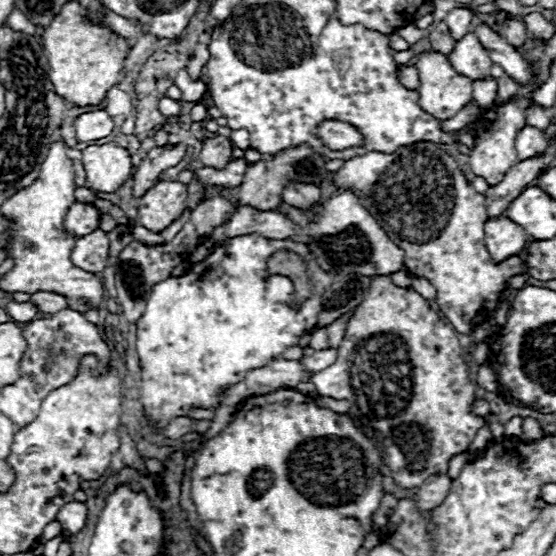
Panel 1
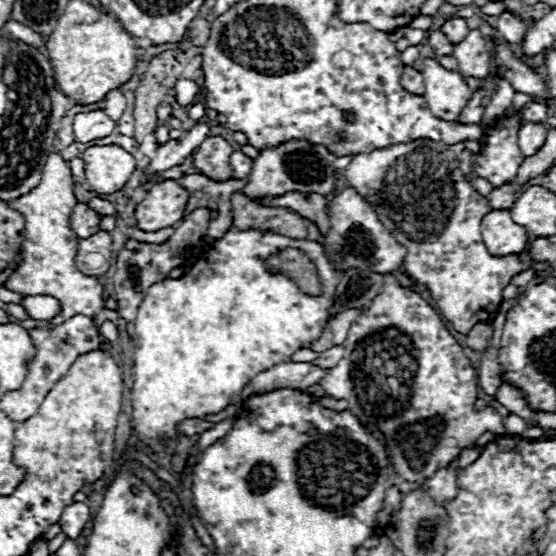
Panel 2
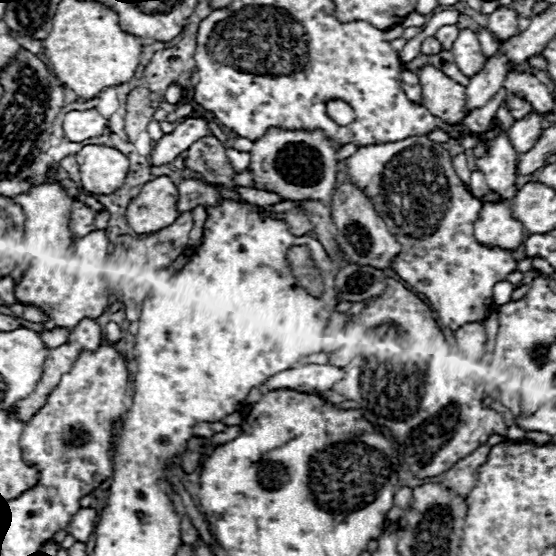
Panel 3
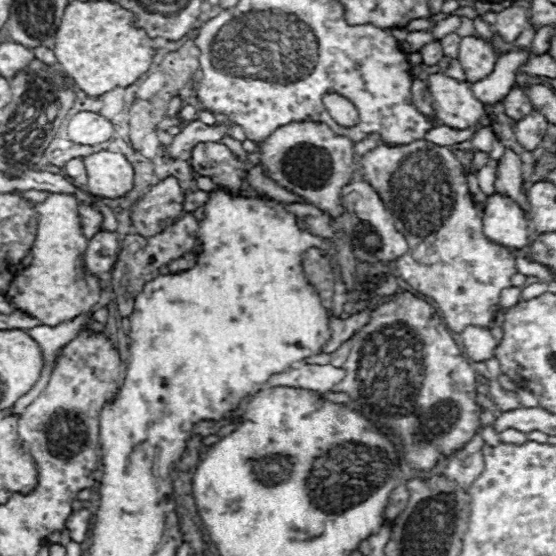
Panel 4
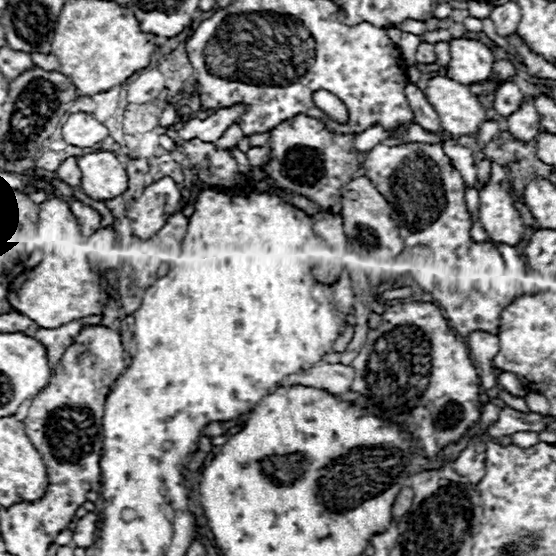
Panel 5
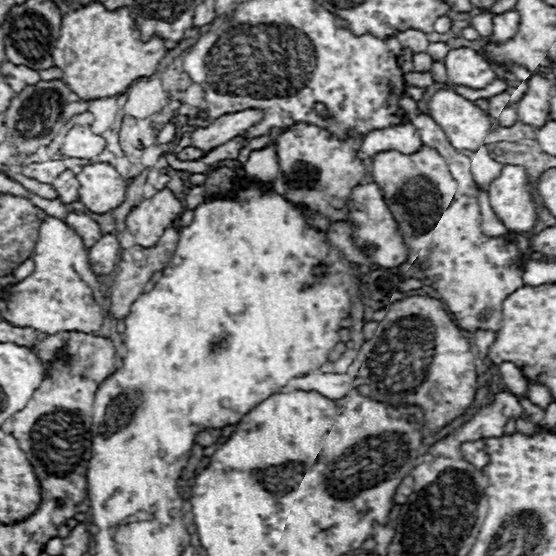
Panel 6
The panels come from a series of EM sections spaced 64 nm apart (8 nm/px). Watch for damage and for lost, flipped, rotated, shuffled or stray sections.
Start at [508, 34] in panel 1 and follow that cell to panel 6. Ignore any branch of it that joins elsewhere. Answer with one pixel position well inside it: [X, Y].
[505, 26]

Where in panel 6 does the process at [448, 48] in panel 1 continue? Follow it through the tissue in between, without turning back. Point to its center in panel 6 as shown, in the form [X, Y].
[421, 62]

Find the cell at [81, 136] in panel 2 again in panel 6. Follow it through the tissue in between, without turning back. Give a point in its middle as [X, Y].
[80, 142]

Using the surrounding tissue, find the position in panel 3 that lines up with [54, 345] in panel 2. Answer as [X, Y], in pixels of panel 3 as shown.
[60, 347]

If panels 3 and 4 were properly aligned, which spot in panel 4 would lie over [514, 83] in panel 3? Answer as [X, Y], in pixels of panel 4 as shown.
[520, 85]

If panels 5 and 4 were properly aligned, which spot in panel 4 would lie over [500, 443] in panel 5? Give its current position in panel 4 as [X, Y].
[495, 442]

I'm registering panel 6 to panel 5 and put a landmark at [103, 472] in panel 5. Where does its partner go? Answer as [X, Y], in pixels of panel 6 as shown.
[92, 480]

